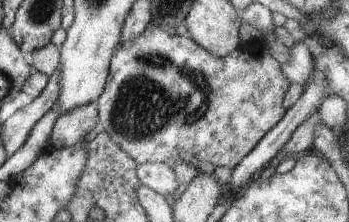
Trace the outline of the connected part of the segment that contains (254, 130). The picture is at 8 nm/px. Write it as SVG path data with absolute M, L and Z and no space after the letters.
M148 24L138 37L124 42L121 48L113 54L104 91L95 102L99 113L100 125L104 127L104 132L108 133L112 141L128 153L138 166L146 162L167 163L172 168L174 165L178 165L178 163L184 163L184 165L195 167L198 171L206 163L217 165L218 167L226 165L226 167L235 168L258 145L258 142L270 129L282 119L282 116L285 114L282 101L288 87L289 81L284 75L281 63L271 54L265 40L261 40L256 45L248 44L238 47L227 56L217 56L214 52L209 52L206 48L198 45L188 35L169 35L165 29L154 24Z

